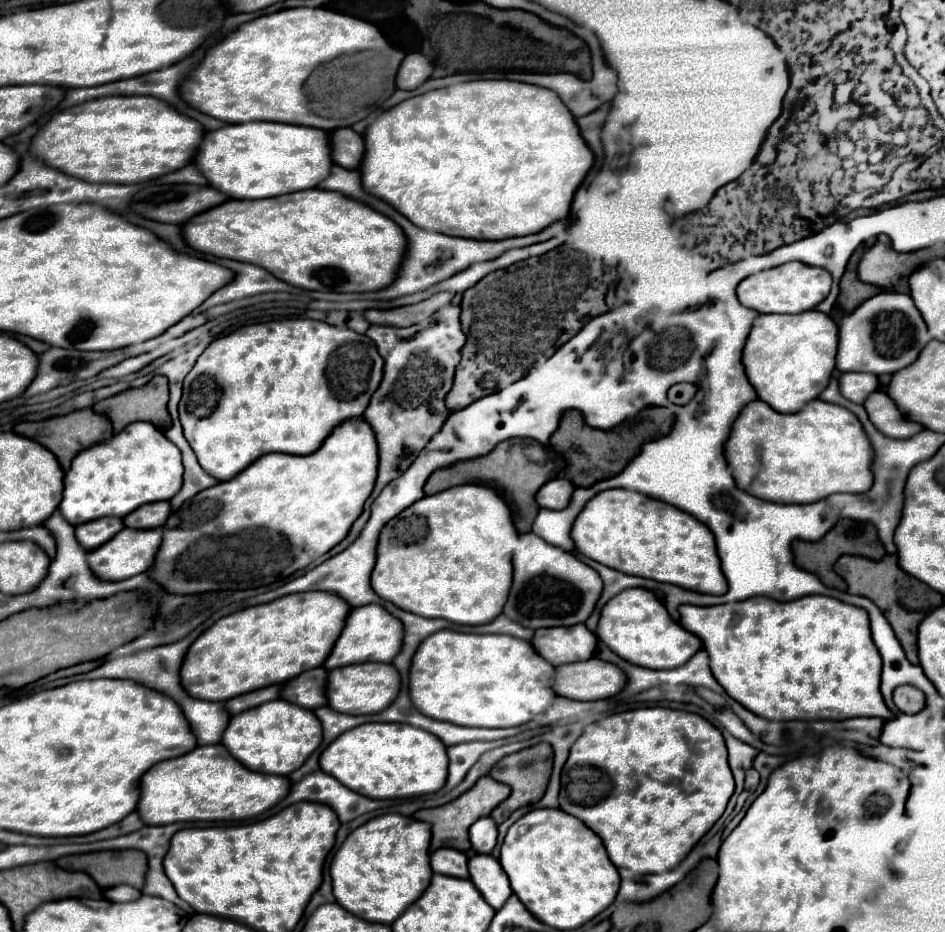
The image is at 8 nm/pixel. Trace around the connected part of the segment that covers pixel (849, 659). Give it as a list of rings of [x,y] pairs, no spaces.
[[[807,595],[795,601],[771,601],[753,597],[741,603],[725,603],[715,607],[681,605],[683,627],[695,633],[709,653],[711,669],[719,685],[751,713],[771,721],[841,721],[851,717],[893,719],[879,691],[881,655],[871,639],[869,617],[865,609],[841,603],[825,595]]]

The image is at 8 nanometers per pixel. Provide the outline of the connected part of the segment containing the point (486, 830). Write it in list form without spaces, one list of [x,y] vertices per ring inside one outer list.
[[[483,817],[475,821],[469,829],[469,839],[475,853],[489,855],[497,843],[497,827],[491,817]]]

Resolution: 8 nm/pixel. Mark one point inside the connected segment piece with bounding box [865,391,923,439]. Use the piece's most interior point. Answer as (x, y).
(882, 410)

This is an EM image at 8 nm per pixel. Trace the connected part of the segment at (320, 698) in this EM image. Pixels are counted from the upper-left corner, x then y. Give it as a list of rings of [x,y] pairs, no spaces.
[[[317,667],[287,681],[283,685],[281,697],[285,701],[295,701],[297,705],[303,705],[305,709],[317,709],[327,705],[325,687],[327,687],[327,669]]]

